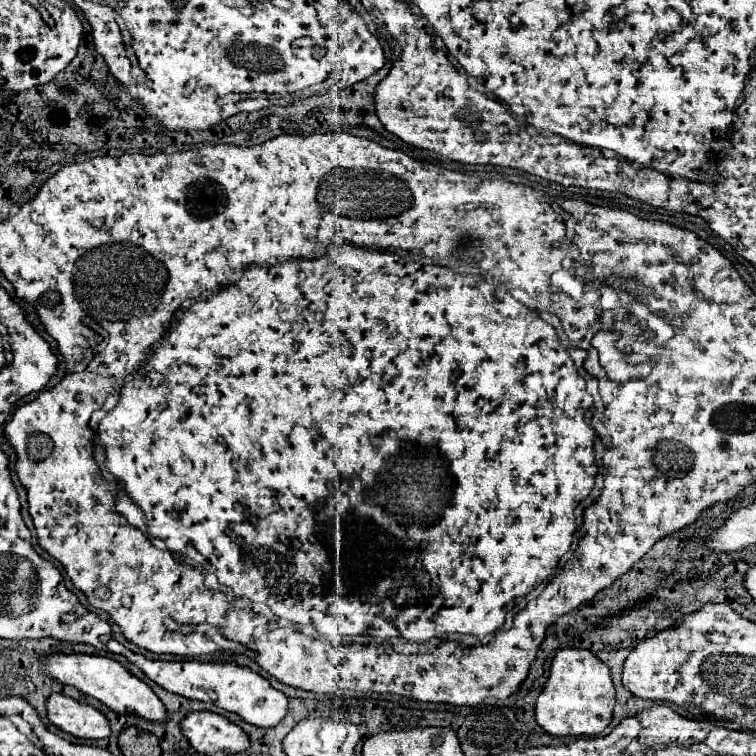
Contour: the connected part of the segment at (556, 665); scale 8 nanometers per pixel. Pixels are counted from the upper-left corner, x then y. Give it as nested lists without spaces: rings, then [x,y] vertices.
[[[564,648],[554,656],[550,678],[536,702],[536,722],[552,736],[598,736],[614,712],[610,670],[586,648]]]

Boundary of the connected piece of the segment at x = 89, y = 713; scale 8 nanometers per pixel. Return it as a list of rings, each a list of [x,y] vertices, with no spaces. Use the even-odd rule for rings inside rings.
[[[52,694],[46,706],[48,706],[48,720],[66,734],[86,740],[110,736],[110,724],[106,716],[88,704],[82,704],[64,694]]]

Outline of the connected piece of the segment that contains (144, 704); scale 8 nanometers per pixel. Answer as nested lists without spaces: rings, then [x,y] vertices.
[[[50,654],[42,660],[46,674],[62,684],[74,686],[86,696],[92,696],[106,704],[110,710],[118,714],[138,714],[150,722],[164,722],[168,718],[166,708],[158,700],[158,696],[150,690],[148,684],[132,676],[120,662],[106,656],[88,656],[88,654]]]

